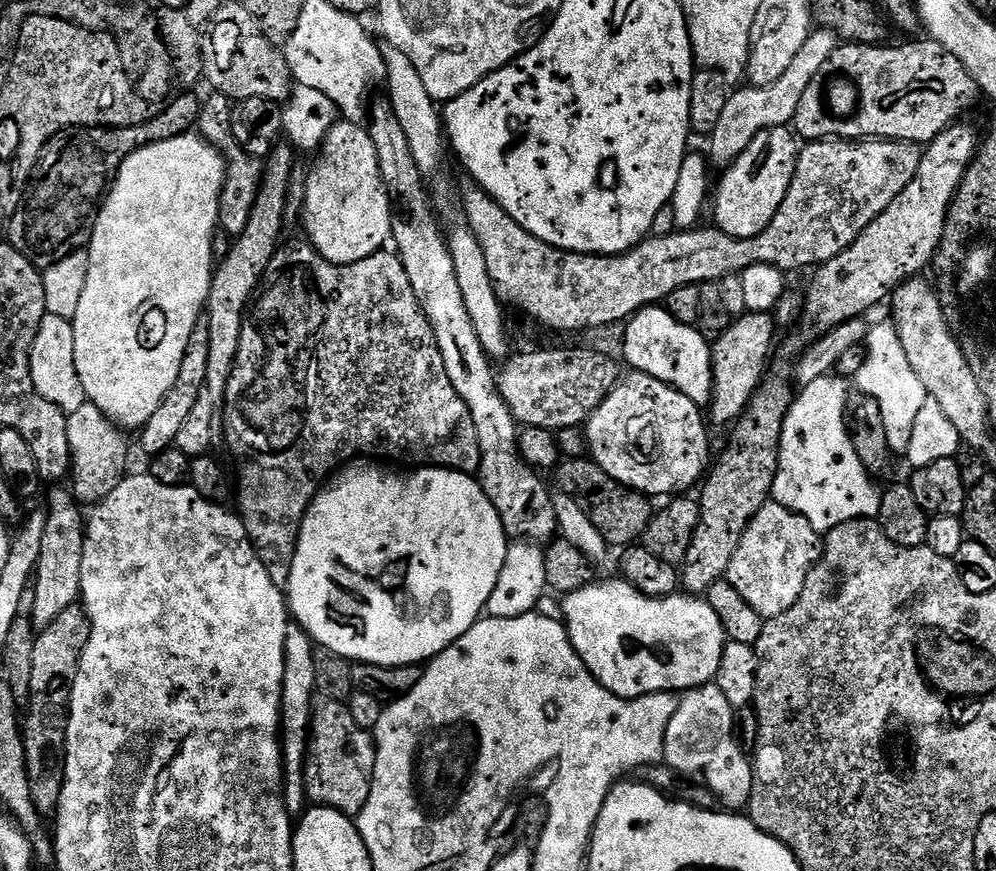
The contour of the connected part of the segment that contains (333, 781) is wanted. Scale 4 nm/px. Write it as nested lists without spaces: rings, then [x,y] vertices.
[[[317,695],[312,702],[310,739],[304,758],[304,795],[313,805],[333,808],[350,817],[359,816],[370,798],[372,775],[376,765],[373,733],[354,722],[347,703]]]

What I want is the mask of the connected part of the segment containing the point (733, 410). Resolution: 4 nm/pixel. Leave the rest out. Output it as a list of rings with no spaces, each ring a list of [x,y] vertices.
[[[747,311],[735,317],[728,329],[715,337],[712,344],[712,403],[710,420],[713,425],[731,425],[743,416],[748,409],[752,395],[760,389],[768,368],[768,355],[772,352],[772,343],[776,340],[778,324],[768,312]]]

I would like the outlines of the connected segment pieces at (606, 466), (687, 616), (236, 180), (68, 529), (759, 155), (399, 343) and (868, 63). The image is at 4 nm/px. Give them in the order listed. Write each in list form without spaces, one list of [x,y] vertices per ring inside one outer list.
[[[629,371],[588,418],[588,456],[610,478],[649,498],[687,493],[687,488],[695,489],[705,479],[710,468],[709,425],[700,412],[701,405],[669,384],[645,372]]]
[[[615,579],[604,580],[601,584],[587,584],[582,590],[574,590],[562,600],[562,620],[568,636],[594,679],[623,700],[637,700],[640,696],[649,696],[651,692],[683,694],[690,688],[713,683],[722,662],[726,637],[722,622],[718,622],[718,614],[710,610],[707,599],[692,594],[650,598],[630,586],[627,580]]]
[[[212,90],[209,96],[203,97],[200,105],[200,117],[196,123],[198,135],[207,144],[220,151],[224,160],[224,185],[220,195],[220,223],[218,225],[230,237],[238,237],[246,230],[246,222],[250,222],[250,210],[254,210],[260,183],[264,181],[264,164],[255,160],[242,146],[238,146],[238,138],[234,138],[234,122],[232,110],[234,101],[226,94]]]
[[[64,486],[53,487],[56,489],[54,489],[53,492],[48,496],[48,506],[46,505],[46,528],[43,531],[41,556],[37,560],[34,573],[34,587],[30,592],[30,602],[32,598],[32,624],[34,626],[33,629],[36,630],[50,626],[50,622],[54,622],[54,618],[58,618],[58,614],[62,614],[62,610],[73,607],[73,605],[75,605],[77,601],[81,599],[80,583],[82,582],[82,554],[84,553],[84,538],[86,535],[86,516],[83,516],[83,514],[80,513],[80,511],[82,511],[81,505],[78,503],[76,497],[72,495],[71,491],[69,491],[67,487],[60,487]]]
[[[787,127],[771,128],[737,158],[733,164],[727,165],[720,185],[714,188],[714,204],[716,200],[715,227],[734,238],[750,238],[762,230],[774,218],[774,214],[782,206],[782,198],[786,198],[786,190],[790,190],[790,182],[794,178],[798,140]]]
[[[285,247],[277,252],[270,262],[263,285],[255,297],[254,306],[249,307],[245,315],[242,338],[238,342],[238,352],[234,358],[222,405],[222,420],[223,423],[224,420],[228,423],[228,428],[232,431],[232,440],[237,448],[236,460],[240,463],[240,473],[237,474],[236,480],[234,476],[234,500],[236,496],[237,504],[235,507],[238,509],[240,521],[246,526],[252,549],[258,554],[262,566],[266,566],[266,574],[270,574],[270,582],[274,582],[274,586],[282,590],[287,589],[290,582],[290,570],[294,566],[300,527],[308,508],[312,505],[312,497],[337,469],[355,461],[359,452],[364,458],[385,456],[388,460],[413,460],[416,463],[413,465],[416,466],[450,468],[453,472],[476,474],[480,470],[480,447],[478,430],[474,430],[474,418],[470,418],[466,402],[462,402],[458,390],[454,390],[450,377],[446,375],[446,366],[442,366],[442,354],[438,350],[434,330],[426,314],[418,306],[418,298],[414,298],[414,289],[410,287],[410,278],[406,278],[406,270],[400,257],[395,251],[381,250],[370,258],[362,258],[353,264],[332,264],[321,258],[315,248],[303,247]]]
[[[923,39],[904,44],[901,48],[841,43],[826,66],[814,74],[814,82],[806,86],[806,94],[802,94],[794,121],[795,135],[804,142],[829,138],[860,142],[865,138],[879,138],[924,146],[951,124],[957,123],[963,117],[960,115],[976,104],[978,89],[974,78],[970,78],[966,66],[962,66],[962,62],[958,62],[958,58],[954,58],[954,54],[950,54],[950,50],[942,47],[937,40]]]

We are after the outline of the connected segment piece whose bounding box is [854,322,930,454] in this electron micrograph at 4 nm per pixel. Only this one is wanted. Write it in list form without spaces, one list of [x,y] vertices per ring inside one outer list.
[[[891,322],[873,323],[868,330],[866,341],[867,356],[865,364],[854,377],[855,387],[865,392],[882,410],[882,418],[886,426],[888,447],[893,453],[907,453],[910,446],[910,434],[914,434],[914,418],[918,418],[918,410],[930,399],[926,386],[910,370],[910,361],[906,359],[906,350],[902,350],[902,342],[896,333],[896,326]]]

